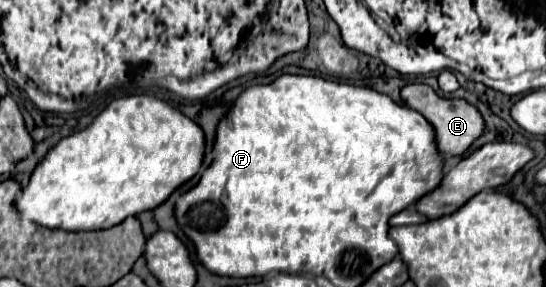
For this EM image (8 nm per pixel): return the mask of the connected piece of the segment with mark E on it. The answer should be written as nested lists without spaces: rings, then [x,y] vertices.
[[[423,83],[407,85],[407,87],[401,89],[401,97],[411,109],[429,117],[429,123],[437,131],[437,143],[439,143],[441,155],[463,155],[485,129],[485,121],[483,121],[479,109],[475,105],[471,105],[465,99],[439,97],[429,85],[423,85]]]

